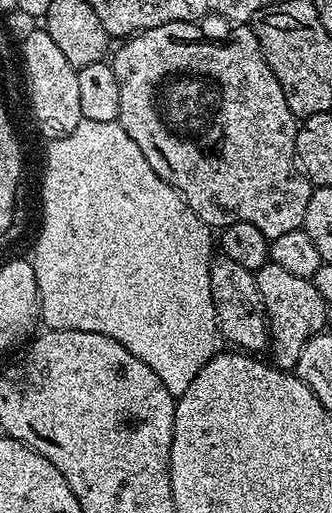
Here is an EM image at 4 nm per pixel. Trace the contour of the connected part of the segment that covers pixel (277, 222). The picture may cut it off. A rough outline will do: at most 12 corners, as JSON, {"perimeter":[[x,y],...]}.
{"perimeter":[[250,26],[140,31],[117,122],[208,227],[298,231],[297,116]]}

